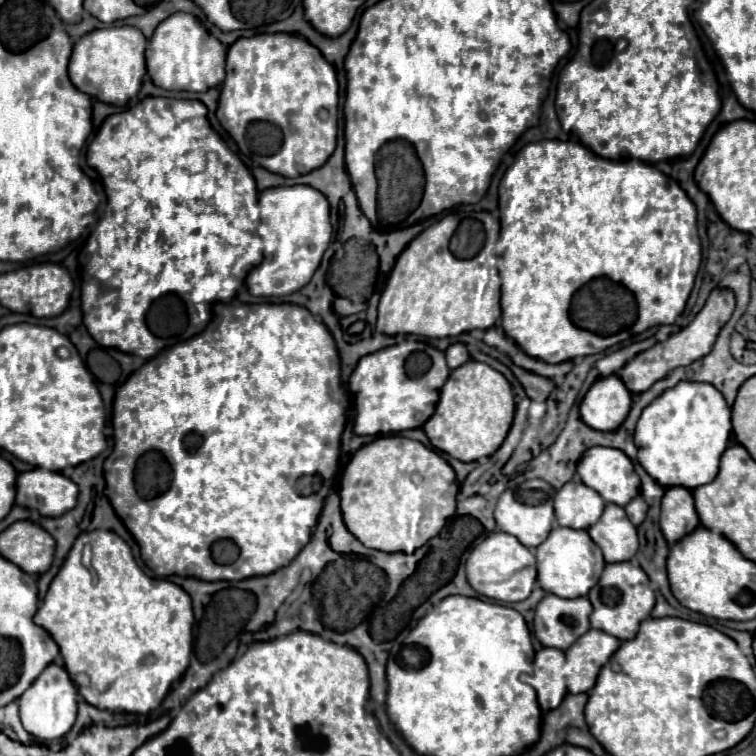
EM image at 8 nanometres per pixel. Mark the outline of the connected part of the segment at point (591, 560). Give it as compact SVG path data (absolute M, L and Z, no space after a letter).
M557 526L549 532L547 540L535 548L537 556L537 582L545 592L557 594L561 598L579 598L587 596L591 586L599 582L605 560L599 548L591 542L587 530L571 530Z

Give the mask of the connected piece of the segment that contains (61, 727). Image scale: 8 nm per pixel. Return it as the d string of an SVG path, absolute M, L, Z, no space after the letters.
M51 662L35 680L33 684L19 696L19 716L23 722L23 728L39 738L39 740L53 740L67 734L75 722L77 716L77 692L75 686L67 674L67 670L55 662Z

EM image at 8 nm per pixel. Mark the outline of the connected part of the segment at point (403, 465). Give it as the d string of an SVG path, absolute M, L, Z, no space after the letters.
M379 436L361 446L341 476L341 512L347 530L367 548L413 554L455 514L459 482L455 470L417 440Z

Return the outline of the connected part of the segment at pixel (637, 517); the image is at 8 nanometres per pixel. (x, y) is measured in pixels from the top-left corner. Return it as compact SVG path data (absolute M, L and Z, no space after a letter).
M637 496L625 506L625 510L627 510L627 516L631 518L631 522L635 522L635 526L639 526L647 514L647 502L643 500L643 496Z

